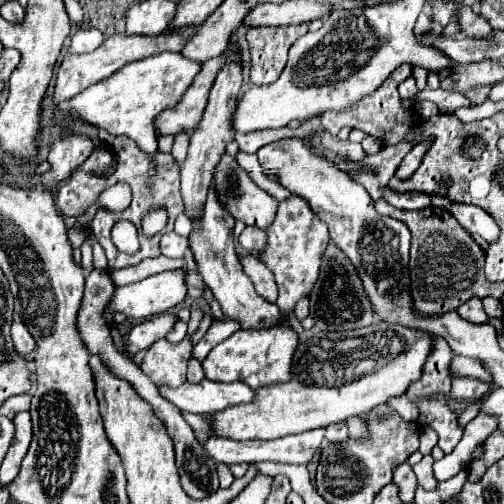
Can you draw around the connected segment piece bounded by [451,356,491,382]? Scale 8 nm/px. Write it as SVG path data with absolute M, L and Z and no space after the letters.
M455 356L455 358L453 358L453 362L451 362L451 370L453 370L453 376L473 376L473 378L487 378L487 380L491 382L491 378L489 378L489 374L485 374L485 368L481 366L481 362L477 362L477 360L473 360L473 358L461 358L461 356Z

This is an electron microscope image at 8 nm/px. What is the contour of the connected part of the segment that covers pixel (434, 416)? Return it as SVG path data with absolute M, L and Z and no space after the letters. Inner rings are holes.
M421 402L419 414L421 420L439 434L439 448L449 454L463 434L463 428L457 424L457 416L447 406L437 406L437 402Z

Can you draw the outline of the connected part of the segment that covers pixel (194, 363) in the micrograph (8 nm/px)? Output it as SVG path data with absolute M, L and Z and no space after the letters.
M189 358L189 366L187 366L187 382L189 384L197 384L203 380L203 368L201 362L197 358Z

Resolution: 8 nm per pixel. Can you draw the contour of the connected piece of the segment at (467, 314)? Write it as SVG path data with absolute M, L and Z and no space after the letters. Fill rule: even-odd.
M471 298L467 300L465 304L459 306L457 310L461 314L461 318L469 320L469 322L475 322L475 324L481 324L481 322L487 322L487 314L483 310L483 304L481 304L481 298Z

